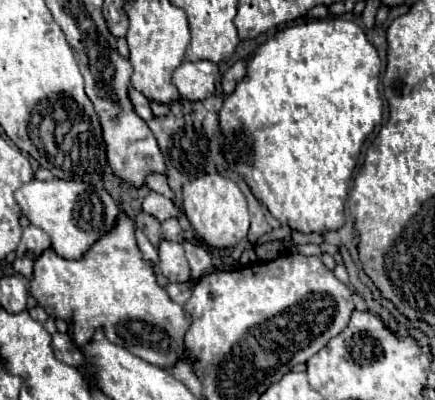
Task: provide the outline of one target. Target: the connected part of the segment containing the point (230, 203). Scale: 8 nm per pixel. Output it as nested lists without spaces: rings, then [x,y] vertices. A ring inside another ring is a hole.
[[[218,173],[202,175],[184,185],[182,197],[184,197],[182,205],[184,205],[186,217],[190,219],[198,237],[202,237],[210,247],[218,247],[218,249],[234,247],[246,237],[248,225],[250,225],[248,205],[246,205],[246,197],[242,195],[242,191],[238,189],[238,185],[234,181],[230,181]]]

